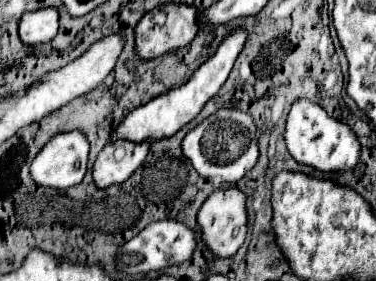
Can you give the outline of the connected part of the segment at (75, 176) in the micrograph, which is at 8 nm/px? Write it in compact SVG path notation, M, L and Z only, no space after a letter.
M81 132L55 134L35 156L31 178L35 184L53 190L77 186L87 170L89 142Z

